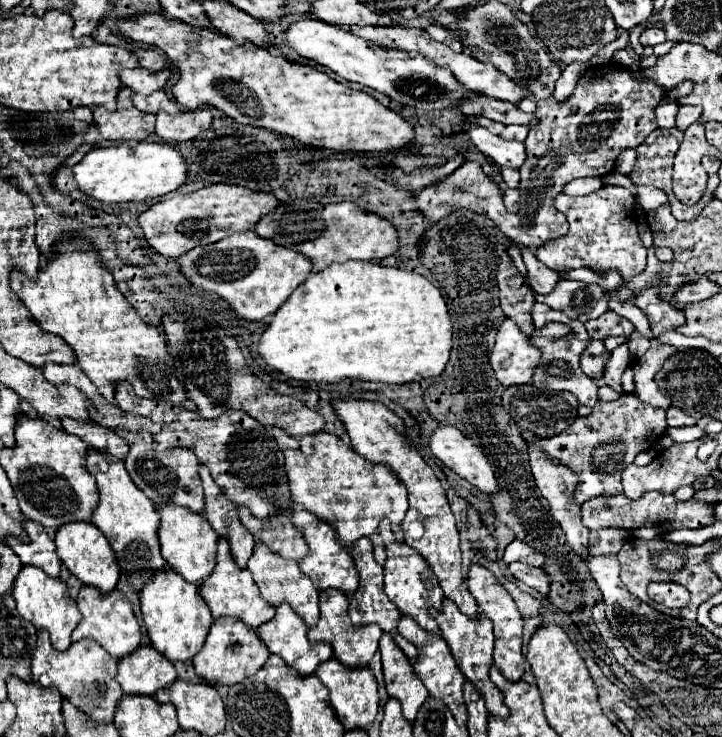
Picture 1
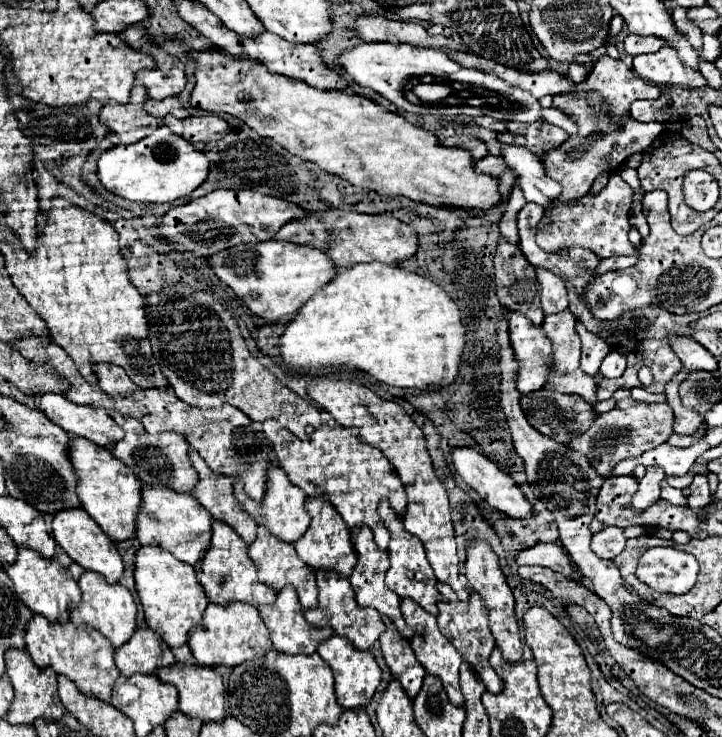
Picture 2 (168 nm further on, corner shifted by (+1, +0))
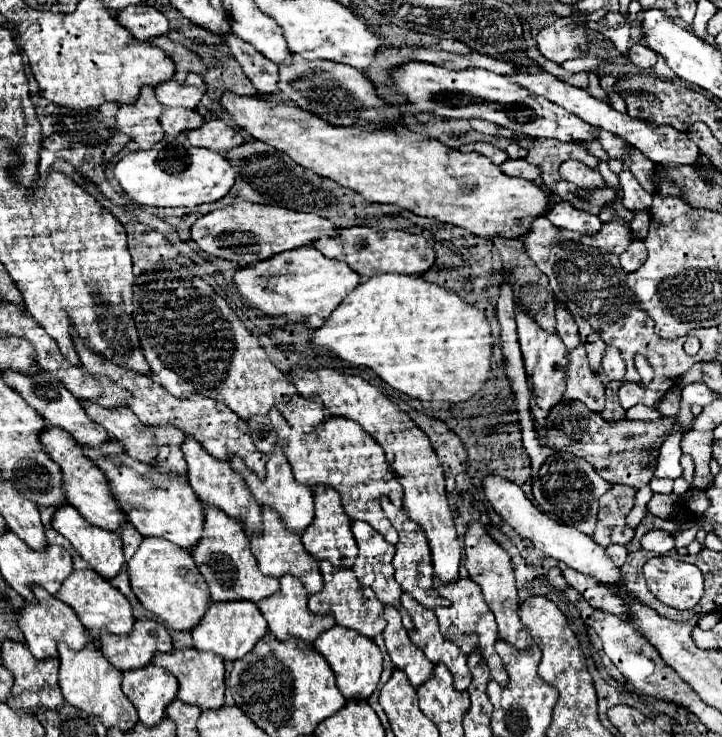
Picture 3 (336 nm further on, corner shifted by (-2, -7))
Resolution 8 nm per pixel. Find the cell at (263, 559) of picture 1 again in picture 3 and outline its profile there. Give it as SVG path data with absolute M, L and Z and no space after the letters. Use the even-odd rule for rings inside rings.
M263 508L263 526L259 532L249 536L249 540L251 540L251 552L257 558L257 564L263 574L275 578L281 578L283 574L291 574L295 578L301 578L309 594L315 594L323 588L319 564L317 560L313 560L313 556L309 556L309 552L305 552L305 546L301 544L301 536L293 536L293 532L285 532L285 528L281 528L281 520L277 520L277 516L269 512L269 508Z

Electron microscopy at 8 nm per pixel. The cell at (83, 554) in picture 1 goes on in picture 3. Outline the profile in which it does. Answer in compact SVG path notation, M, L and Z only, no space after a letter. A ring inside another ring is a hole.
M63 504L55 514L53 514L53 520L51 520L51 526L63 534L71 546L81 554L81 558L85 562L91 564L91 568L101 574L103 578L113 578L119 574L121 566L123 566L123 542L121 538L115 534L115 532L109 532L109 530L101 530L99 526L93 526L89 524L73 506L69 504Z

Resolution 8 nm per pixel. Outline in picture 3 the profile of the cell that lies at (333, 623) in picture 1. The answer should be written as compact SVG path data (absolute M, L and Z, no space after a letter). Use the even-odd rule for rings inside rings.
M321 564L321 574L323 574L323 590L309 596L309 610L315 614L327 614L331 612L337 620L339 626L357 630L363 636L375 638L377 634L383 632L385 628L385 618L383 618L383 604L377 602L377 596L369 592L369 588L361 588L357 584L357 578L353 576L351 568L333 568L333 564Z

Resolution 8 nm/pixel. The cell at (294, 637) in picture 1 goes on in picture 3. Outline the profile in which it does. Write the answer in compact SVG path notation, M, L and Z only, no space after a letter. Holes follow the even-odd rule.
M283 576L281 578L281 590L277 594L261 600L259 608L261 608L261 612L269 624L269 630L275 634L277 640L299 638L303 642L315 642L317 636L325 628L331 628L335 624L333 616L315 616L313 612L309 612L307 598L309 598L309 592L305 592L305 586L301 584L301 580L297 580L295 576Z

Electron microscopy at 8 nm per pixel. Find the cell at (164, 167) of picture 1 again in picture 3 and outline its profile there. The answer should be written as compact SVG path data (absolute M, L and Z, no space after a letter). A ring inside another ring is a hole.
M185 134L165 136L151 150L139 150L123 156L113 172L121 188L141 206L195 208L223 198L235 184L235 170L229 160L219 152L191 146Z

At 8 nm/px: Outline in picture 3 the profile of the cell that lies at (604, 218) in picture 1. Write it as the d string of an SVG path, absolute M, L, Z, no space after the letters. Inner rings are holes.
M611 220L611 222L603 224L603 228L595 236L579 236L577 232L569 232L569 230L559 230L559 236L585 244L585 246L595 246L599 250L607 250L611 254L621 254L631 244L631 240L629 240L631 230L627 228L627 224L623 220Z

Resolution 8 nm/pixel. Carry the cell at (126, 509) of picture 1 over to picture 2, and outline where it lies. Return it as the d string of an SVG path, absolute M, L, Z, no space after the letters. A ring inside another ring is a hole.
M72 437L68 451L80 479L76 493L82 501L82 509L102 527L102 531L114 543L132 543L136 539L136 517L140 509L142 483L134 477L128 465L114 457L110 449L102 449L82 437Z

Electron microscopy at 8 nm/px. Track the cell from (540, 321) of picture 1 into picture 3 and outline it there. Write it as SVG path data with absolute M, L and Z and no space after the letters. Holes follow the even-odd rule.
M577 346L569 352L569 368L567 368L567 392L565 398L583 402L593 412L603 412L605 408L605 384L601 378L589 368L587 354L583 346Z

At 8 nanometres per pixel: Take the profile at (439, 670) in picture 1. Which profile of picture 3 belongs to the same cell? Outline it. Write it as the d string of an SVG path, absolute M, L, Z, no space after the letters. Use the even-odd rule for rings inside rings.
M407 592L401 596L401 604L413 618L413 630L409 632L413 644L421 648L433 664L443 662L453 674L455 688L465 690L471 684L467 656L461 652L461 648L457 648L457 644L445 640L445 636L439 632L435 612L429 608L421 608L421 604L417 604Z

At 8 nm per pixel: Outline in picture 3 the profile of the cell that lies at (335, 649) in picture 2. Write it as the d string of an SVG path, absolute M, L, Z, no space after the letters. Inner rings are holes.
M335 624L333 628L321 632L321 636L317 638L315 650L319 650L325 656L325 660L329 662L329 666L335 674L337 688L345 698L369 698L371 692L377 688L383 656L371 638Z

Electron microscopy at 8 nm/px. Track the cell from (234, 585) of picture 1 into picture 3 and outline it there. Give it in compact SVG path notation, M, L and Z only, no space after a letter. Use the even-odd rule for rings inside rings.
M205 508L205 524L203 536L197 548L191 552L199 572L203 574L205 582L209 584L211 598L215 602L229 602L229 600L251 600L261 602L263 598L271 596L279 590L279 578L265 576L259 572L255 556L249 548L249 536L237 520L229 520L225 512L217 512L217 508Z

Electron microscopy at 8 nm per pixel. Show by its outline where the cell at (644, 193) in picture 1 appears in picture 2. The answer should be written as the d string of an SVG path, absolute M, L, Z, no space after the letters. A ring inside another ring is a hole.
M622 167L620 171L618 171L618 175L634 189L634 191L640 191L642 187L640 187L640 181L638 181L638 175L636 175L636 171L634 169L630 169L630 167Z

